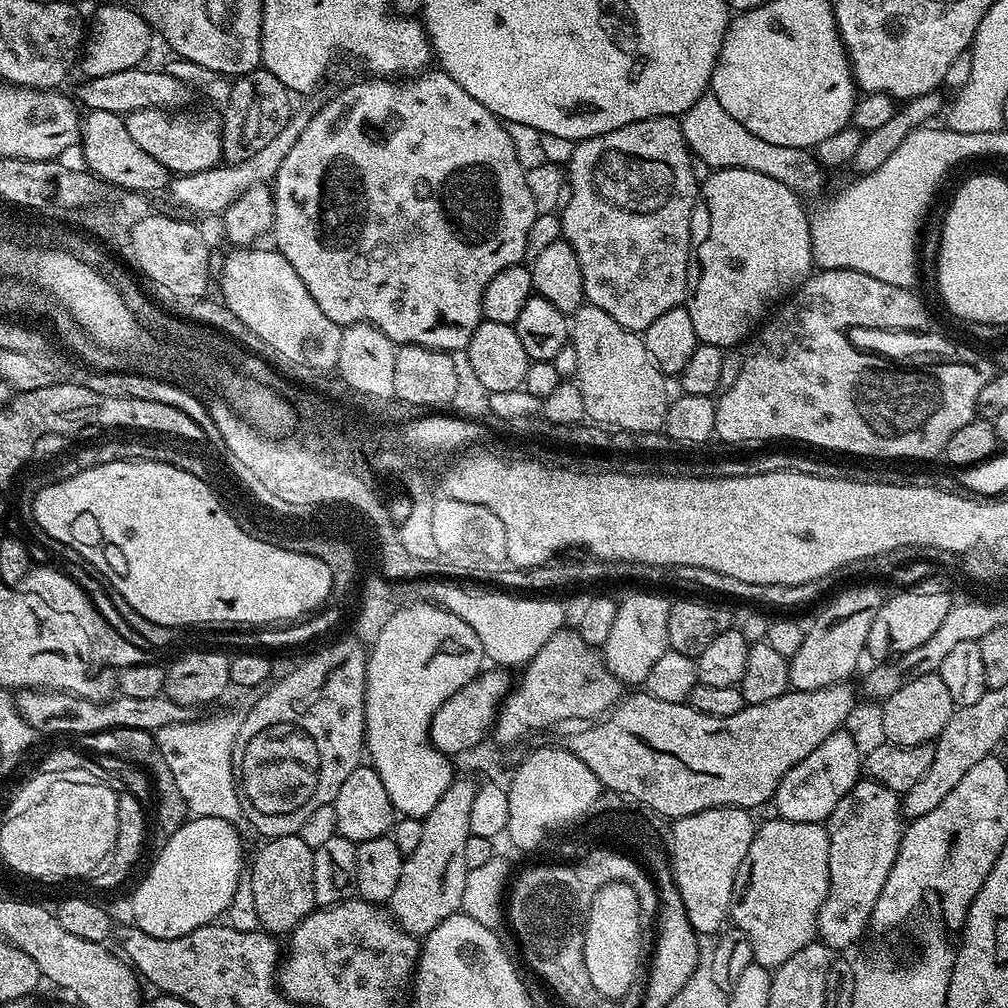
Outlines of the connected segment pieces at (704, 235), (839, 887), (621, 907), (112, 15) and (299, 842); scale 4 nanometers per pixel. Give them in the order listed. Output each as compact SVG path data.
M718 168L707 175L699 185L690 222L694 279L686 297L686 307L699 343L731 350L765 319L764 311L768 307L771 309L795 292L813 271L810 216L807 211L804 213L801 197L793 188L774 178L766 178L766 174L758 174L758 170Z
M861 778L848 791L846 798L842 798L838 806L834 806L834 810L828 815L826 827L830 838L830 886L826 902L822 902L822 910L818 912L816 931L819 943L839 950L858 943L863 938L864 931L869 931L874 914L874 902L878 902L878 894L882 894L882 886L886 886L886 878L890 878L890 866L894 866L898 858L902 835L901 797L876 780Z
M610 882L594 894L584 927L584 965L594 982L597 997L616 998L624 995L636 978L640 964L642 917L638 894L628 884Z
M104 4L94 14L85 33L78 60L79 71L83 77L92 79L107 74L116 74L121 70L132 69L143 65L152 46L154 32L140 15L137 9L120 4Z
M303 835L274 836L263 841L264 845L256 852L256 857L250 860L250 883L254 894L254 906L258 909L260 928L269 934L276 932L291 933L317 907L314 898L314 848L303 840Z

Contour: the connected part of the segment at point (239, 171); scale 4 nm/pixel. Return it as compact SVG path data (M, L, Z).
M293 111L289 121L286 122L286 126L282 127L282 130L275 135L274 140L265 149L259 150L253 157L247 158L241 164L224 162L210 170L192 172L189 176L177 175L169 183L166 189L166 196L169 196L178 207L185 208L188 212L193 212L193 214L188 213L193 217L219 217L232 205L234 198L238 198L238 194L250 190L250 186L271 181L275 177L278 166L282 166L282 161L286 158L286 154L290 154L290 149L294 146L294 142L298 142L298 138L302 138L302 130L306 130L308 118L309 113L307 111Z

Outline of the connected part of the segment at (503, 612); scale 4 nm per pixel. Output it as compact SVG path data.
M433 579L433 584L424 588L423 599L440 605L450 614L458 614L474 634L478 634L478 642L482 642L482 650L493 665L512 667L523 666L550 642L554 633L565 627L564 608L556 600L519 600L519 595L507 596L504 592L471 592L463 588L460 582L445 582L443 579Z

